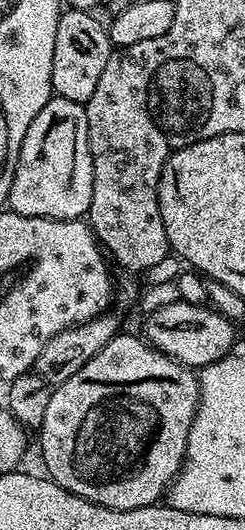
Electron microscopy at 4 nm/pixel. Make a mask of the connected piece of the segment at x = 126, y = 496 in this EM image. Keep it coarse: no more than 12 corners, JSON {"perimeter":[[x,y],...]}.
{"perimeter":[[121,332],[53,388],[47,476],[107,509],[159,502],[200,382]]}

